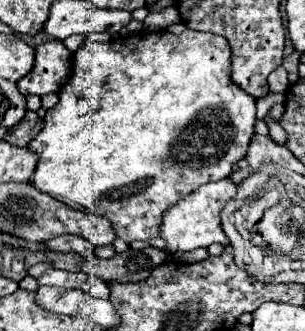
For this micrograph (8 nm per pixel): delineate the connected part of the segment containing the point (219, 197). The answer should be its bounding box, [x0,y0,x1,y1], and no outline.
[159,178,237,252]

